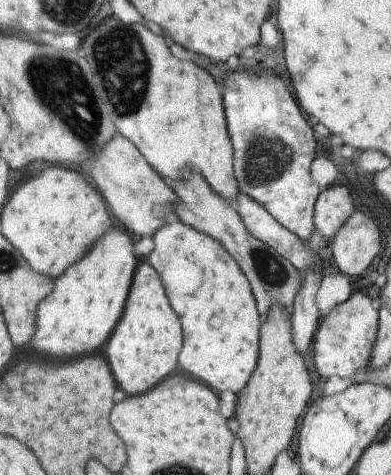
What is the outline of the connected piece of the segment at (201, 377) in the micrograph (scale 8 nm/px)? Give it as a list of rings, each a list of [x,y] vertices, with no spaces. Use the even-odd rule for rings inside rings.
[[[180,220],[163,224],[153,234],[152,240],[154,249],[145,259],[161,278],[164,292],[180,319],[183,332],[182,348],[178,355],[178,371],[218,390],[218,394],[223,390],[231,390],[237,395],[246,386],[256,368],[263,321],[249,280],[234,257],[231,257],[217,240]]]

